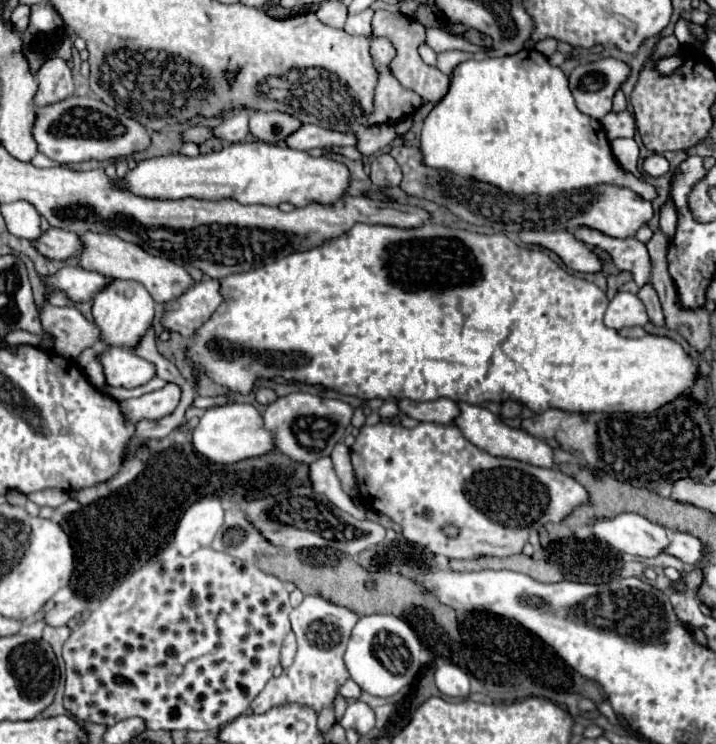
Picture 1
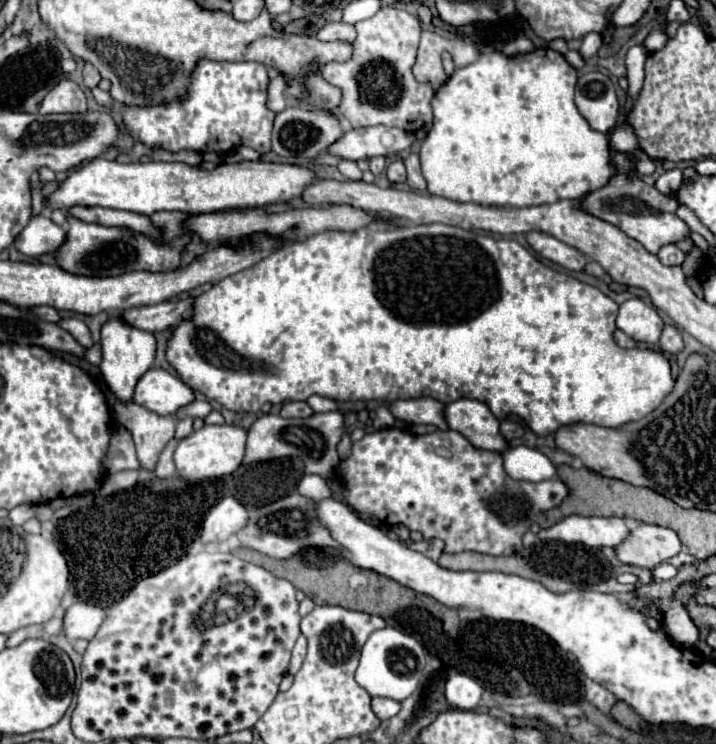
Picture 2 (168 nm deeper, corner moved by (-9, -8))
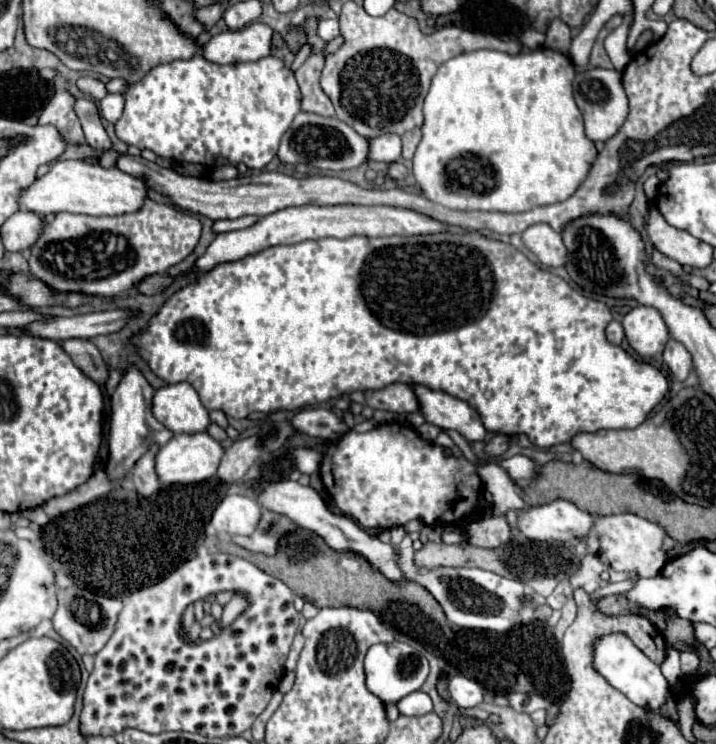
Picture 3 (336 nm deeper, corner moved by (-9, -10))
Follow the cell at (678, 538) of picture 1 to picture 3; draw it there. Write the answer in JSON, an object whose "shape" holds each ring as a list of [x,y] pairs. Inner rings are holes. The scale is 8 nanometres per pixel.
{"shape":[[[620,513],[620,515],[604,515],[594,519],[594,527],[590,535],[586,535],[588,553],[598,557],[604,565],[624,571],[624,573],[638,573],[640,577],[654,577],[662,571],[666,563],[666,553],[662,551],[664,529],[644,517],[634,513]]]}

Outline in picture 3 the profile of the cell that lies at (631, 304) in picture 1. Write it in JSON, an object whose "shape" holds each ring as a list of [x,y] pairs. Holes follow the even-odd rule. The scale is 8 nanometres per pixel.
{"shape":[[[638,305],[622,319],[626,339],[630,347],[640,357],[656,357],[662,355],[664,345],[670,339],[668,327],[662,319],[662,315],[654,307]]]}

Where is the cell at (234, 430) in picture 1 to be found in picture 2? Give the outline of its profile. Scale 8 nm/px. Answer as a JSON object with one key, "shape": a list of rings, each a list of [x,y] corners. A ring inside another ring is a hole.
{"shape":[[[224,423],[224,425],[204,425],[202,429],[184,437],[174,453],[178,475],[192,481],[232,475],[242,465],[242,457],[246,455],[246,433],[248,431],[240,425]]]}

